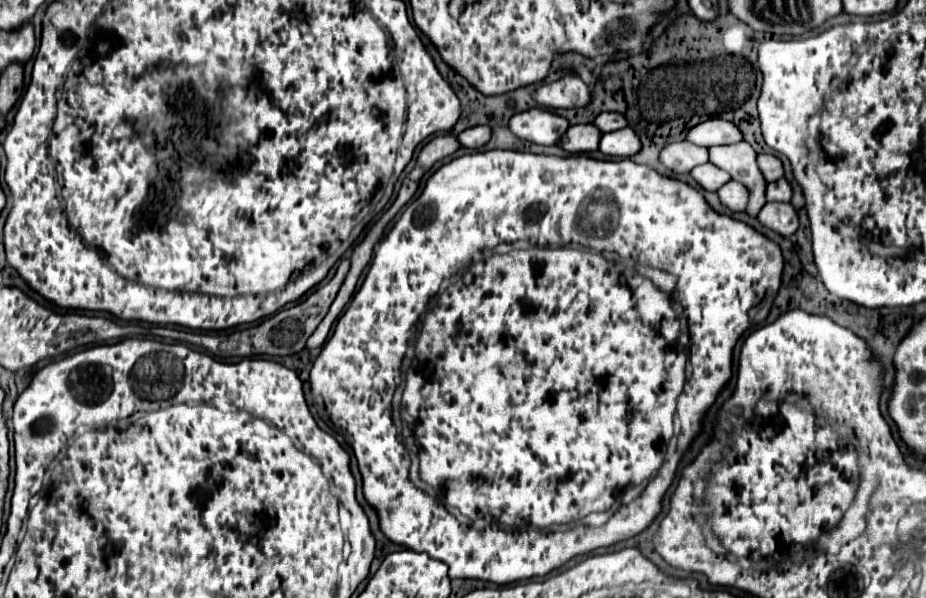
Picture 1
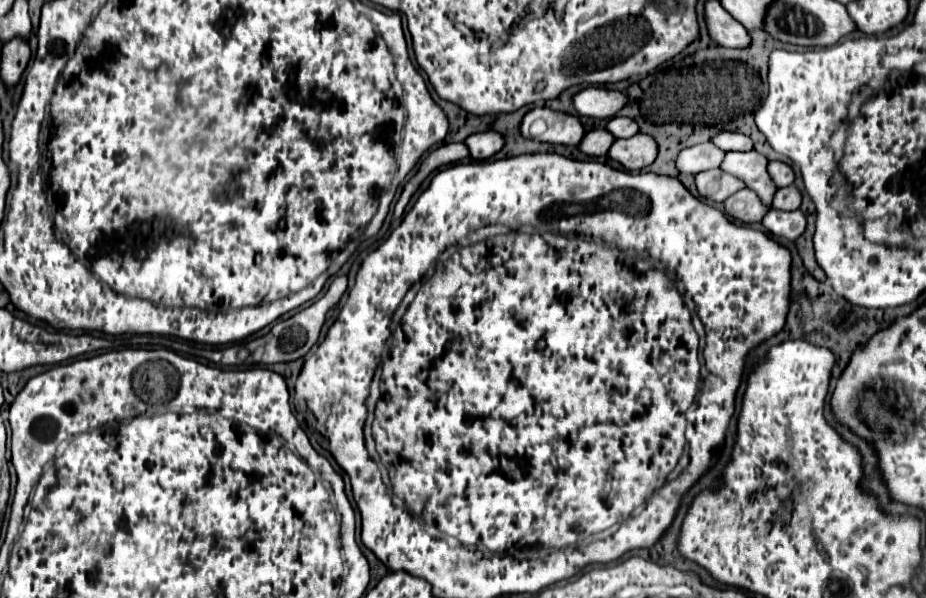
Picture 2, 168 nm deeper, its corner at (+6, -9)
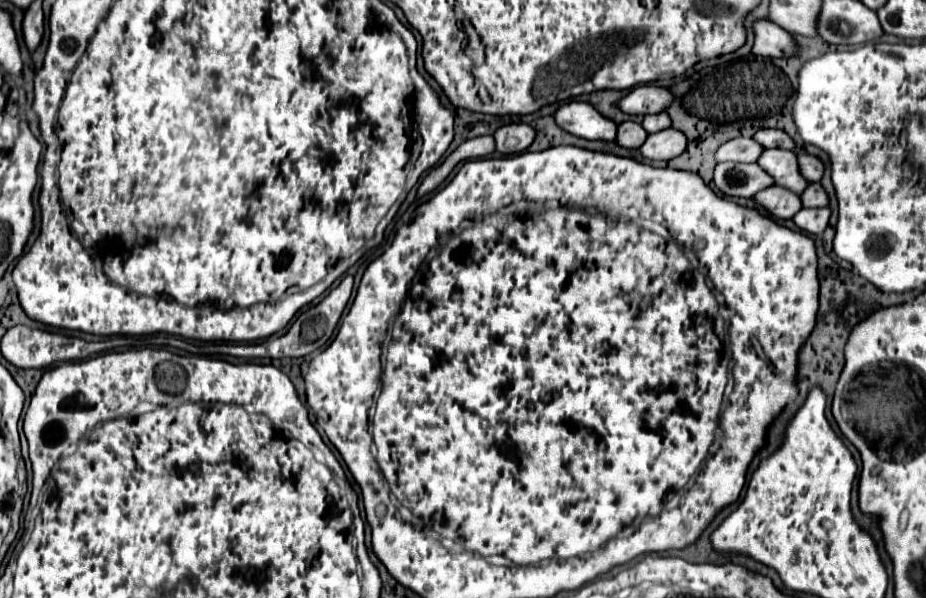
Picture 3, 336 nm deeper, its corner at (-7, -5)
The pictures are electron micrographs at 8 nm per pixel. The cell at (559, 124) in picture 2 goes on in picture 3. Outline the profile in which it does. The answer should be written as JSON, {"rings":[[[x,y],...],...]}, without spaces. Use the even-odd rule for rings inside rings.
{"rings":[[[567,102],[561,104],[555,112],[555,122],[565,132],[585,138],[585,140],[615,140],[617,124],[603,118],[587,102]]]}

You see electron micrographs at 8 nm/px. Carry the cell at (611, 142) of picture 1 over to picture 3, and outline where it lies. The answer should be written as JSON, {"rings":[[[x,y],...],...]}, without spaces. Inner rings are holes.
{"rings":[[[667,128],[655,134],[649,134],[647,140],[643,142],[643,146],[639,148],[639,152],[647,158],[647,160],[671,160],[675,156],[679,156],[685,150],[687,142],[685,136],[679,130]]]}

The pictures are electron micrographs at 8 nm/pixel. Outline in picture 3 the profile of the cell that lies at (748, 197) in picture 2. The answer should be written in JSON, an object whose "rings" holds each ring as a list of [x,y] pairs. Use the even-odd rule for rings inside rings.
{"rings":[[[769,186],[765,190],[761,190],[759,194],[753,196],[753,200],[763,206],[769,214],[773,214],[775,218],[787,220],[793,214],[797,214],[797,210],[801,210],[801,200],[797,194],[781,188],[781,186]]]}

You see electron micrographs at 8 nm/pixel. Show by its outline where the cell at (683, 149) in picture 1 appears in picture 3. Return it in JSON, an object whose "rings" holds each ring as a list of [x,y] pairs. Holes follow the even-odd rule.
{"rings":[[[733,138],[715,150],[715,162],[755,162],[761,150],[753,138]]]}

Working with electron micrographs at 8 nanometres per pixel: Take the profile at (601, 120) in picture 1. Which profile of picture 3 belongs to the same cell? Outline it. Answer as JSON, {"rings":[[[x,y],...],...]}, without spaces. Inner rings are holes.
{"rings":[[[659,112],[659,114],[653,114],[653,116],[643,116],[641,126],[647,130],[647,134],[653,134],[653,132],[669,128],[671,122],[669,122],[669,116],[665,112]]]}

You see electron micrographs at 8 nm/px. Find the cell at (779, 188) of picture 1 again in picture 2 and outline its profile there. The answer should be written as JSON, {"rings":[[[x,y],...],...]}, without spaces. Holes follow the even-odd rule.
{"rings":[[[792,184],[788,188],[780,188],[774,196],[774,202],[772,202],[772,208],[776,210],[796,210],[800,208],[802,204],[802,194],[800,190]]]}

